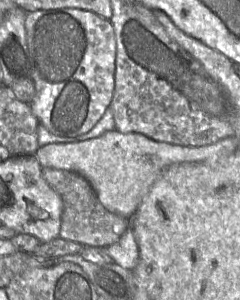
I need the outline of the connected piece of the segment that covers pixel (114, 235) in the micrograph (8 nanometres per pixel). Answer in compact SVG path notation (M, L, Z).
M42 167L42 176L63 201L60 237L82 244L83 246L108 247L116 243L130 227L130 219L108 211L81 174L50 167Z

